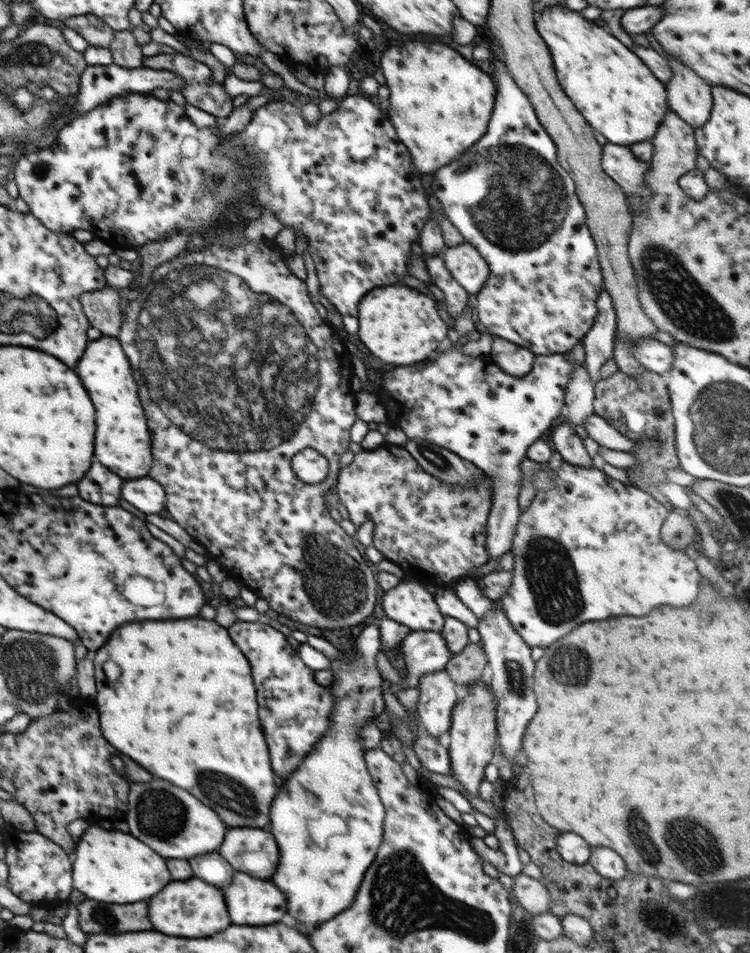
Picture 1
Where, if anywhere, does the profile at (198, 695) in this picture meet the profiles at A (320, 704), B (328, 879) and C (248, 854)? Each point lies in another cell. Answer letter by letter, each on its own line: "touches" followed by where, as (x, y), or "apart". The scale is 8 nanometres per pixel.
A: touches (256, 697)
B: touches (270, 807)
C: touches (247, 826)

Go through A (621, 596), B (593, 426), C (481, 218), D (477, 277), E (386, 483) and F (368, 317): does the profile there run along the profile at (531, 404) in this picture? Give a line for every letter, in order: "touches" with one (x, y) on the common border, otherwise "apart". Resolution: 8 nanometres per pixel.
A: touches (514, 532)
B: apart
C: touches (549, 353)
D: apart
E: touches (488, 512)
F: touches (412, 363)

